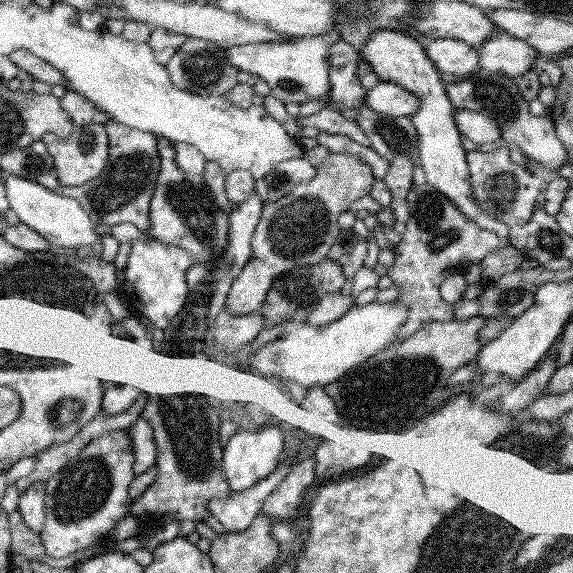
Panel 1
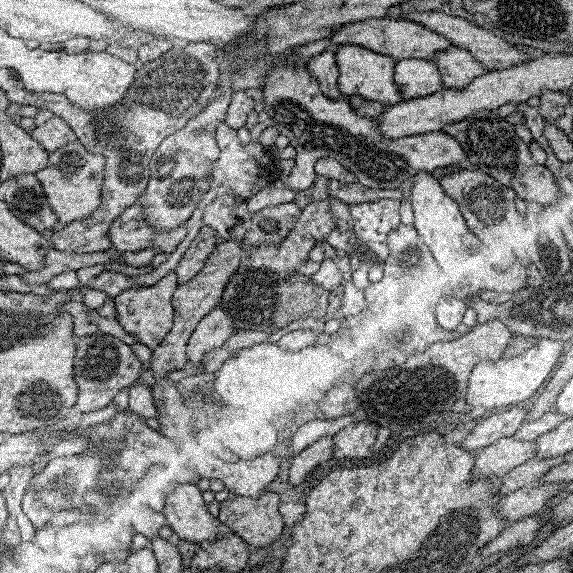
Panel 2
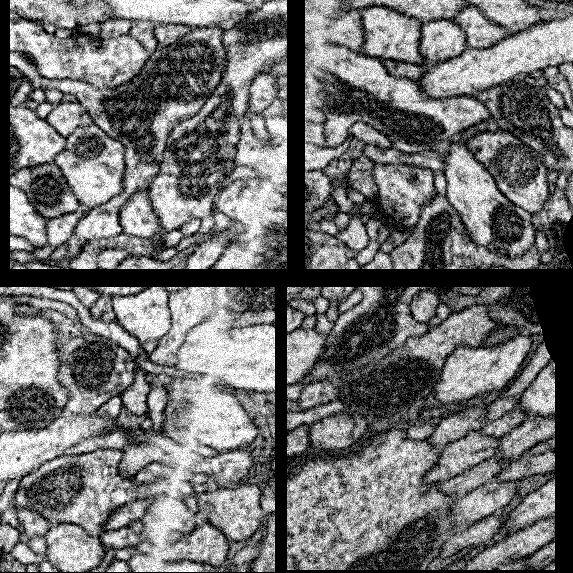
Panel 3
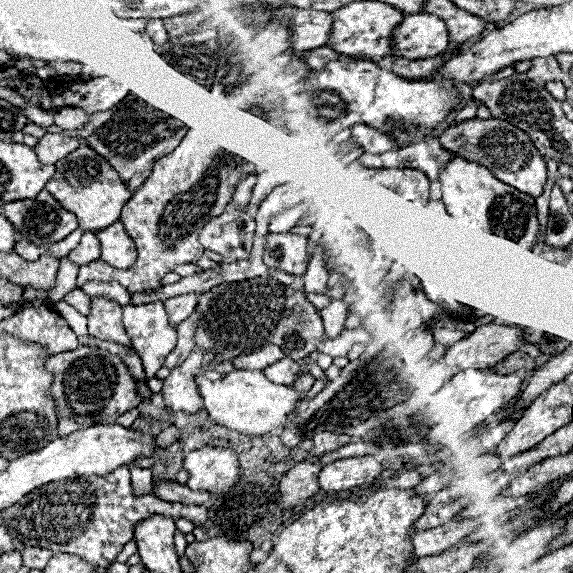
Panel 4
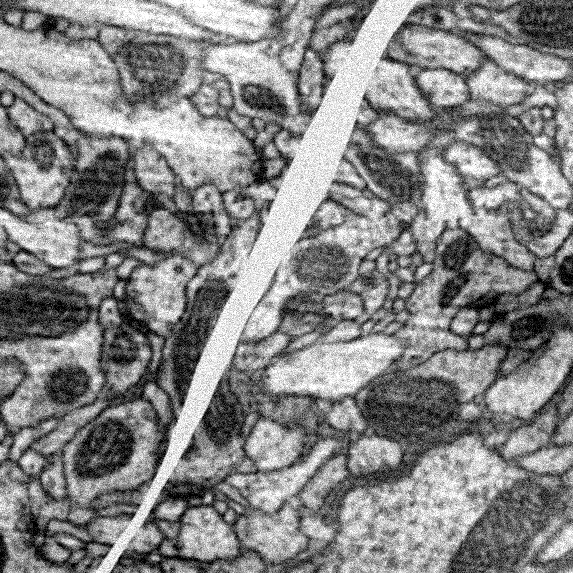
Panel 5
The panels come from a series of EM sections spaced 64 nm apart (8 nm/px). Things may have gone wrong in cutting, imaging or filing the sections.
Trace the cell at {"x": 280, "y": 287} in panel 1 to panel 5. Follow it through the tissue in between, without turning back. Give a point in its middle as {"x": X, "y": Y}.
{"x": 307, "y": 313}

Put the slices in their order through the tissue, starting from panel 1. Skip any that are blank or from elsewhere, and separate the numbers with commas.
1, 5, 2, 3, 4

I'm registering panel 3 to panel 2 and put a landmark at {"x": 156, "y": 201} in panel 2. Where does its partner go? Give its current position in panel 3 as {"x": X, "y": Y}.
{"x": 173, "y": 187}

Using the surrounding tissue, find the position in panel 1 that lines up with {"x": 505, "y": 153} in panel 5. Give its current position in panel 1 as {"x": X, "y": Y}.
{"x": 501, "y": 117}

